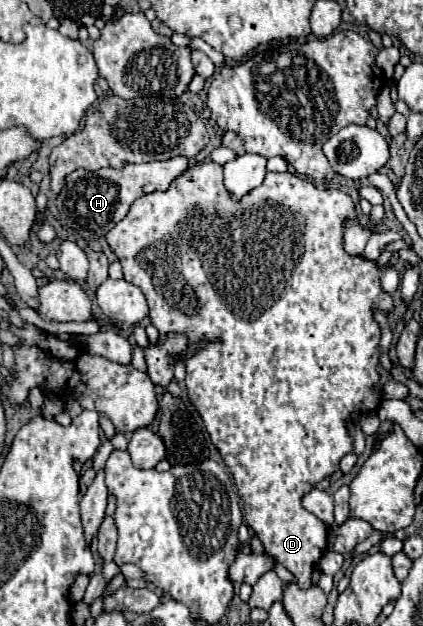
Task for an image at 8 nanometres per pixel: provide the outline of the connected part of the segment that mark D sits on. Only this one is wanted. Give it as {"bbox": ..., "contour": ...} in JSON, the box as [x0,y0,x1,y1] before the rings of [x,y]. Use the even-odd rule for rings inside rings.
{"bbox":[105,161,393,589],"contour":[[[211,161],[211,163],[189,167],[189,173],[173,181],[173,185],[167,191],[147,193],[137,201],[133,201],[129,213],[117,223],[117,227],[113,227],[105,235],[111,251],[117,253],[117,259],[123,265],[125,281],[137,285],[147,297],[149,317],[151,323],[159,329],[159,333],[165,335],[173,331],[173,333],[185,333],[189,339],[207,339],[207,347],[187,361],[185,385],[187,385],[189,401],[203,417],[205,429],[213,445],[223,455],[223,461],[227,463],[235,479],[239,495],[245,503],[247,525],[261,539],[265,551],[295,575],[297,585],[301,589],[309,589],[313,585],[311,575],[319,559],[327,551],[327,525],[321,519],[317,519],[313,513],[309,513],[305,507],[301,507],[301,497],[309,493],[315,487],[315,483],[333,475],[339,469],[341,457],[353,451],[351,437],[347,435],[345,429],[345,421],[349,419],[351,411],[357,409],[361,413],[375,413],[381,403],[379,373],[375,369],[379,365],[377,345],[379,345],[381,331],[379,325],[373,321],[373,307],[379,305],[385,313],[389,313],[393,309],[393,299],[379,285],[377,265],[363,257],[347,255],[343,249],[343,219],[353,217],[353,213],[355,209],[349,195],[341,193],[339,189],[317,189],[313,183],[303,181],[287,171],[267,173],[261,187],[253,189],[253,193],[247,193],[243,201],[233,203],[223,187],[223,167]]]}

